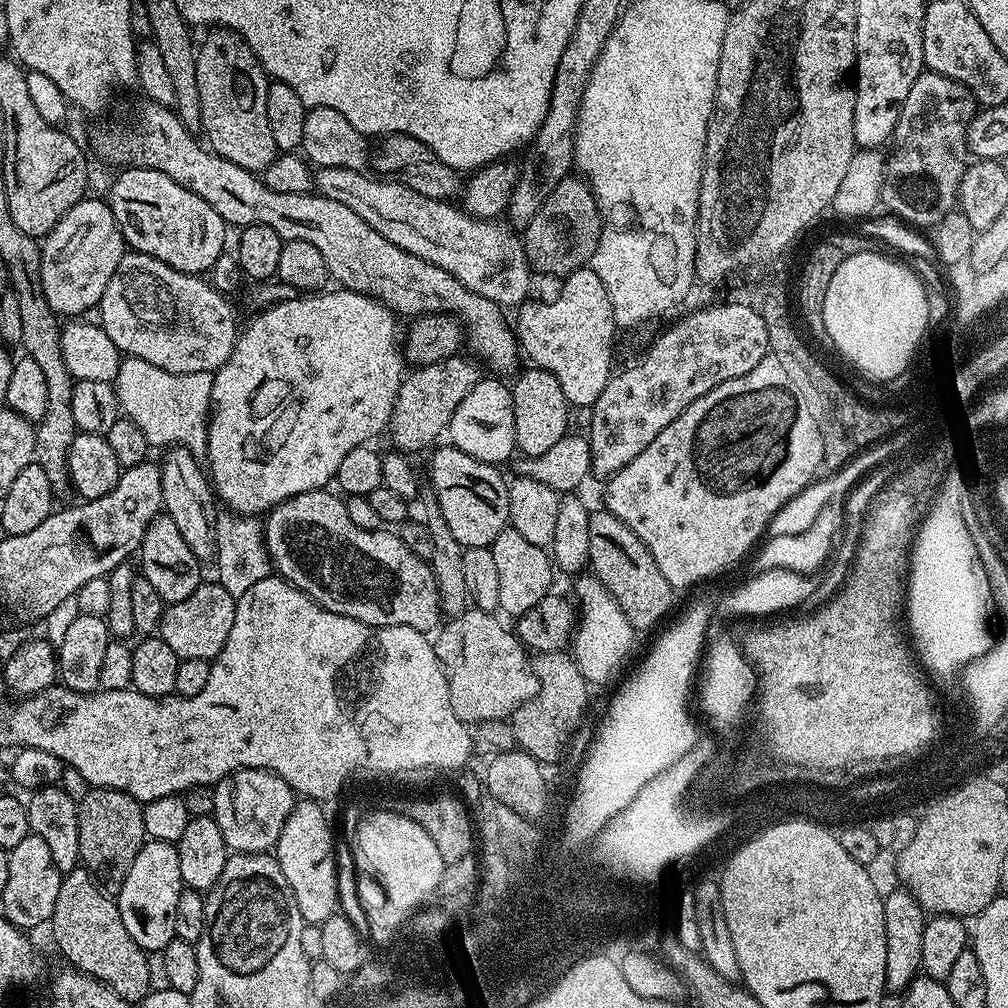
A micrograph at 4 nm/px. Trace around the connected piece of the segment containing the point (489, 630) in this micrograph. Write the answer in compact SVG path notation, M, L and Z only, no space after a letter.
M472 606L461 616L451 617L447 621L448 625L445 623L435 633L434 647L440 659L440 665L444 667L446 674L446 682L450 690L450 706L454 706L454 714L458 714L458 718L463 724L479 726L495 720L507 721L526 702L530 702L536 697L540 683L536 677L533 661L515 631L509 625L507 628L503 622L505 623L499 615L483 612L481 608Z

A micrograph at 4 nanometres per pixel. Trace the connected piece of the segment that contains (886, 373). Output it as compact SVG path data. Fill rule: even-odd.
M891 255L846 257L826 289L824 320L833 348L872 380L896 380L912 364L920 339L929 331L924 281Z

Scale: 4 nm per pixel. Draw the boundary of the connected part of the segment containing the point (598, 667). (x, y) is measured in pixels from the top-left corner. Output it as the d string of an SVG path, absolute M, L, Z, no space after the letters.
M580 574L575 577L576 580L576 600L580 603L578 606L578 619L574 624L574 631L570 641L570 655L572 661L578 666L582 678L588 681L589 685L608 684L624 668L624 663L628 660L628 655L632 652L632 647L636 644L638 632L632 627L630 621L624 613L622 606L618 604L612 596L610 590L602 584L600 580L592 574Z

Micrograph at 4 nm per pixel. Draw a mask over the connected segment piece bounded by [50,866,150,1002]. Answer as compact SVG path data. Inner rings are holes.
M83 866L67 873L61 879L58 902L54 902L54 914L50 921L52 940L56 948L69 960L77 972L85 972L95 980L101 980L124 1000L142 1002L150 991L148 953L130 938L126 926L122 926L122 914L115 899L100 887L95 876Z

